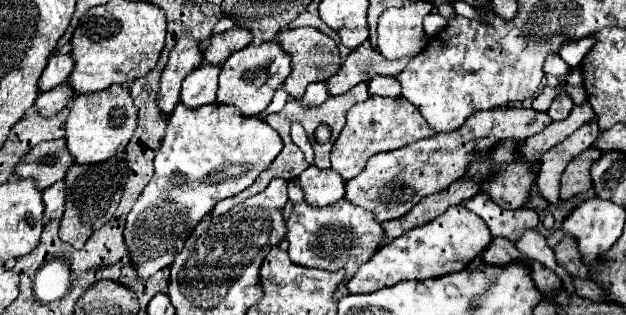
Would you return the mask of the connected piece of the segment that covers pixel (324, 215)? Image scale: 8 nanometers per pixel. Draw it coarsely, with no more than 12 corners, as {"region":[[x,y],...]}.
{"region":[[347,200],[303,202],[287,220],[295,264],[355,274],[381,246],[373,214]]}

